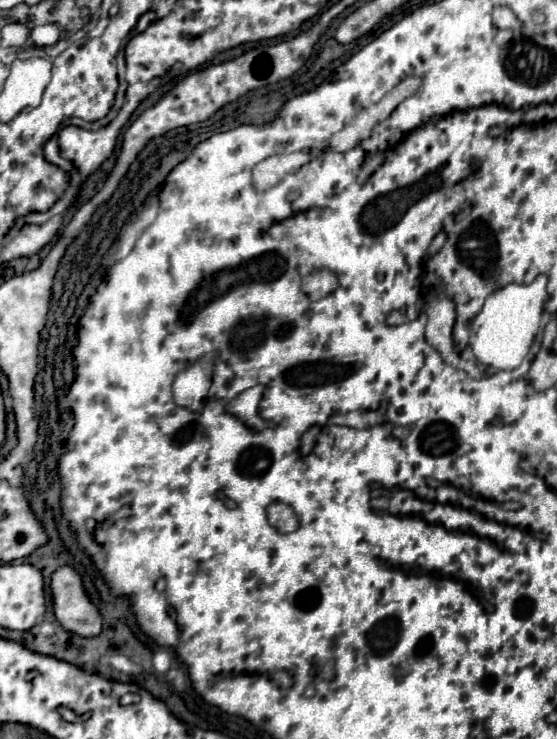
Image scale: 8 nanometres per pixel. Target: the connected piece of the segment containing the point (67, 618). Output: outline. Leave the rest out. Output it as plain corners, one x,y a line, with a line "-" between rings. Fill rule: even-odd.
62,566
52,574
50,589
54,614
62,628
80,636
98,636
102,616
82,583
82,576
72,566

